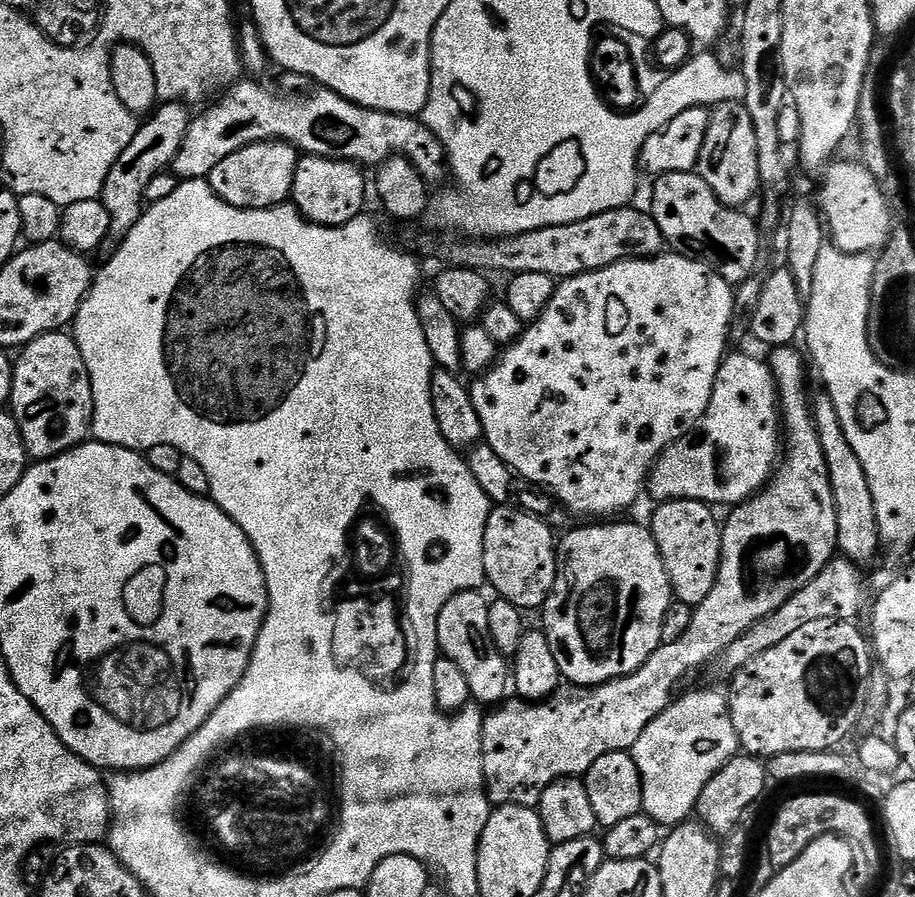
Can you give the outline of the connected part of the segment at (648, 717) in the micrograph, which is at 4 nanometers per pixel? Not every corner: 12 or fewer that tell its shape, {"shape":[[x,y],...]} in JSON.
{"shape":[[771,349],[786,455],[722,524],[716,585],[634,674],[484,717],[493,805],[627,752],[676,683],[833,560],[805,357]]}

